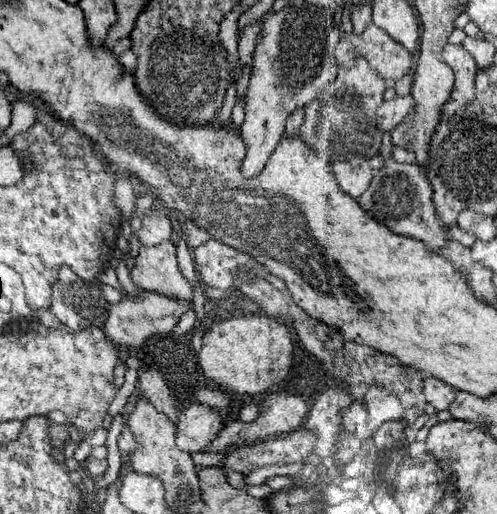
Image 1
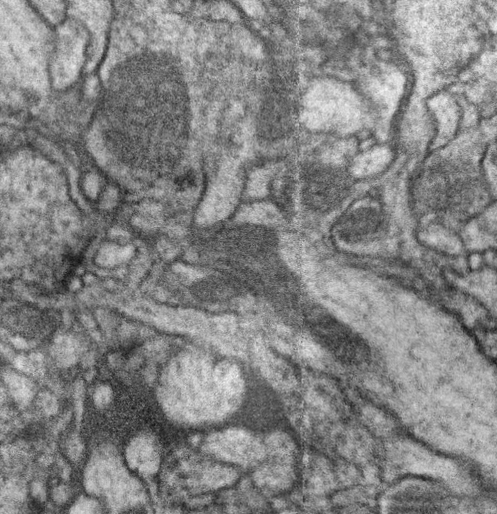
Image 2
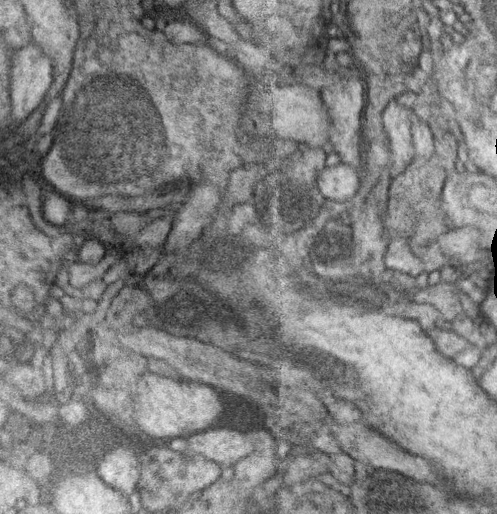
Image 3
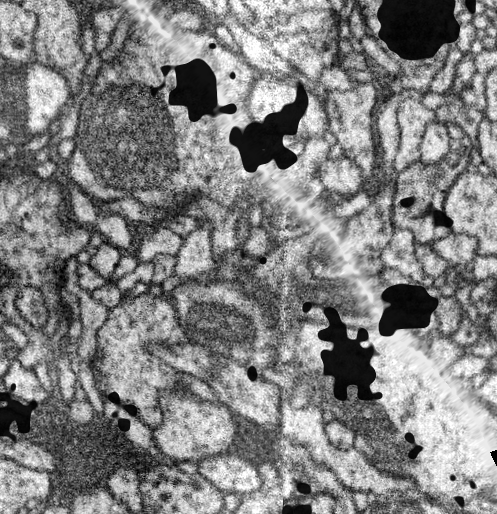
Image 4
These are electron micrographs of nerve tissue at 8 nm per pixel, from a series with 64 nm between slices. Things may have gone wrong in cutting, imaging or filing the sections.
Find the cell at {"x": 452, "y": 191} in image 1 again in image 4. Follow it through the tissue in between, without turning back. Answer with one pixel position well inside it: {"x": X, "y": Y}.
{"x": 420, "y": 191}

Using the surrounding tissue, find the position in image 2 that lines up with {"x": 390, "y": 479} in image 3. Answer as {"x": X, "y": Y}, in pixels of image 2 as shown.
{"x": 417, "y": 485}

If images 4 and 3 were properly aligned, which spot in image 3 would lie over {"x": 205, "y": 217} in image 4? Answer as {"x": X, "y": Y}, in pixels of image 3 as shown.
{"x": 200, "y": 204}

